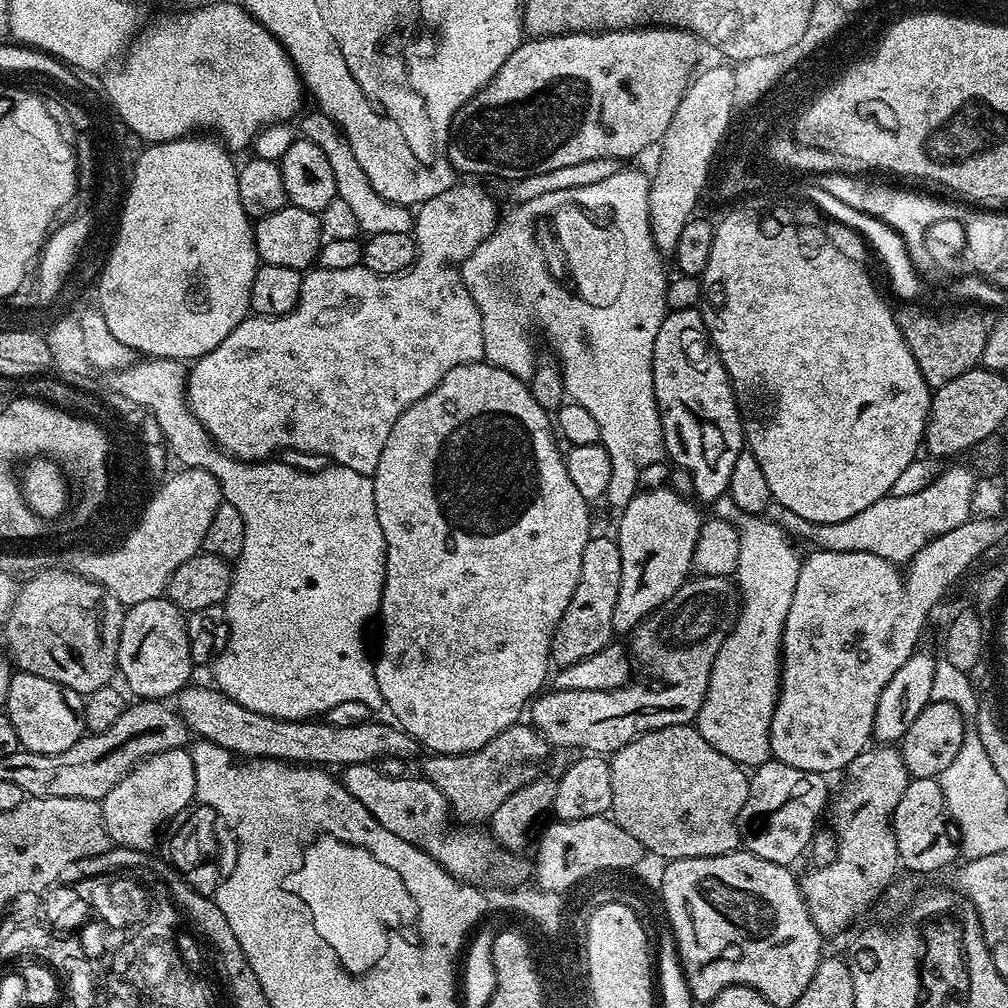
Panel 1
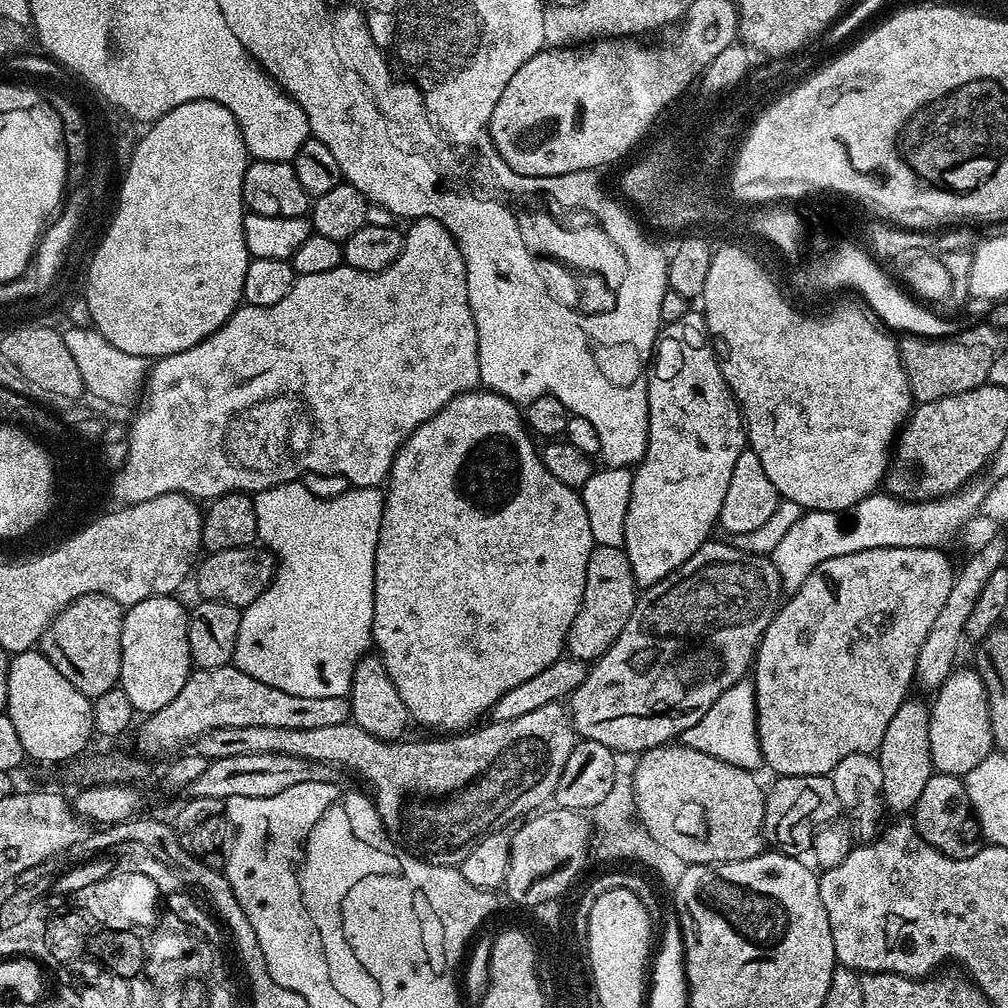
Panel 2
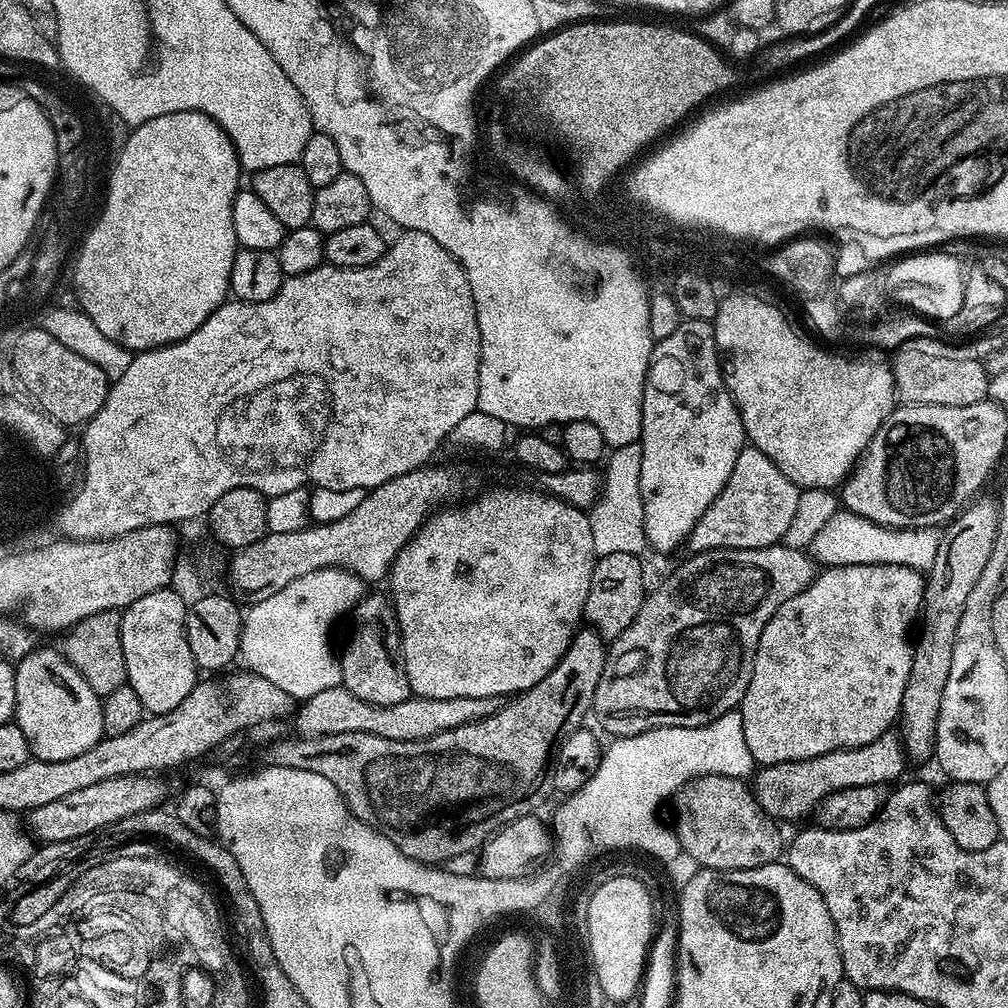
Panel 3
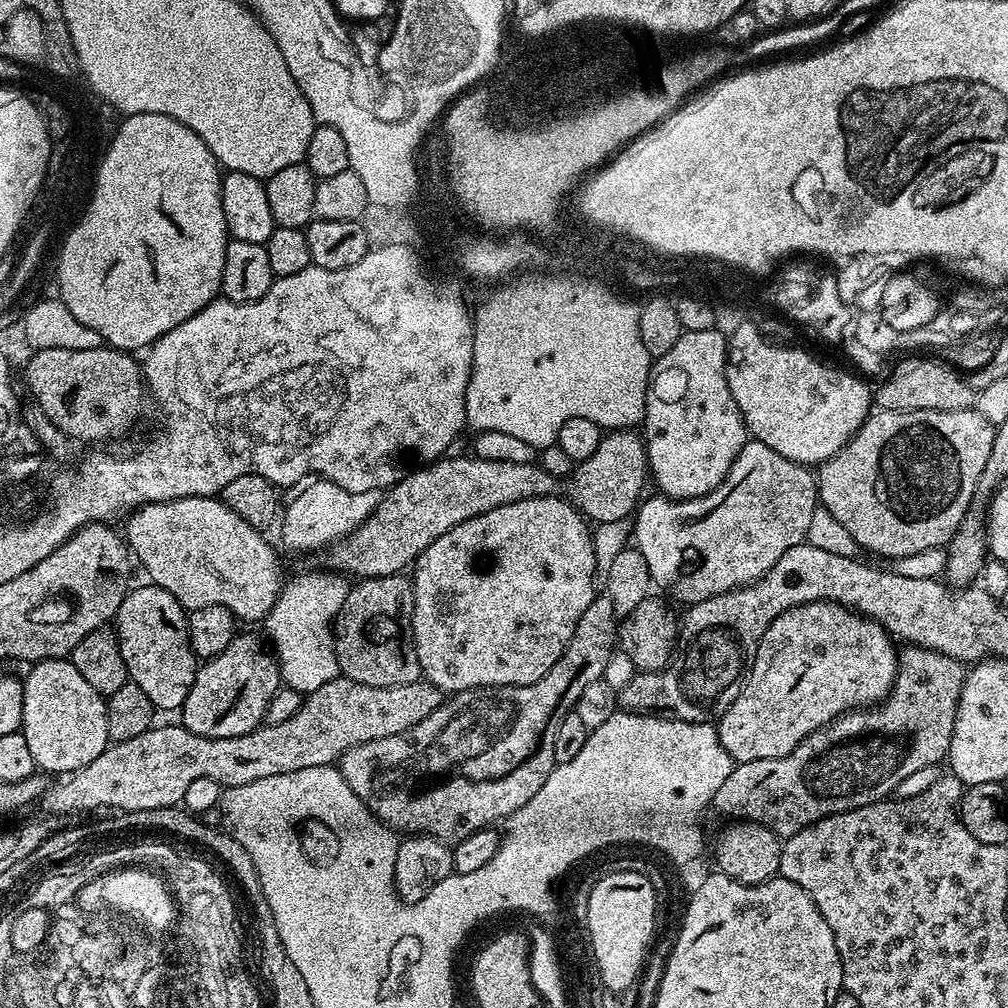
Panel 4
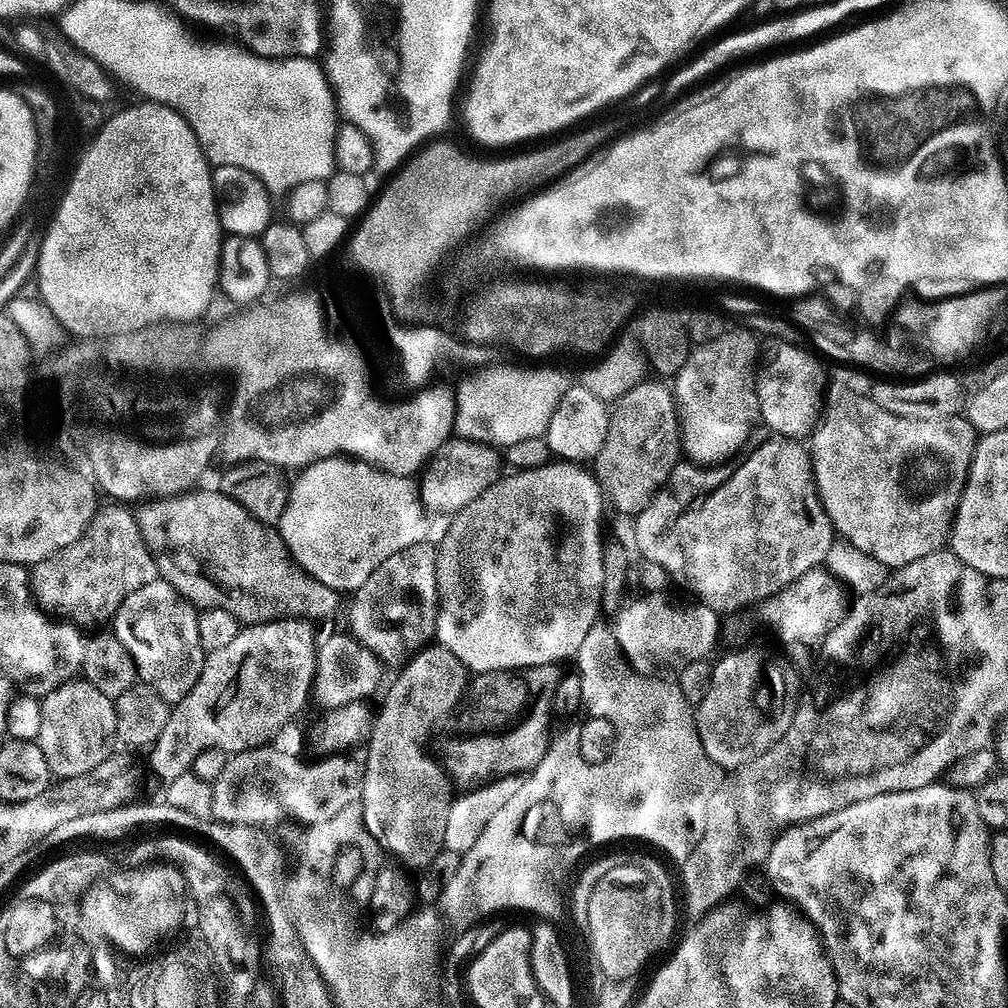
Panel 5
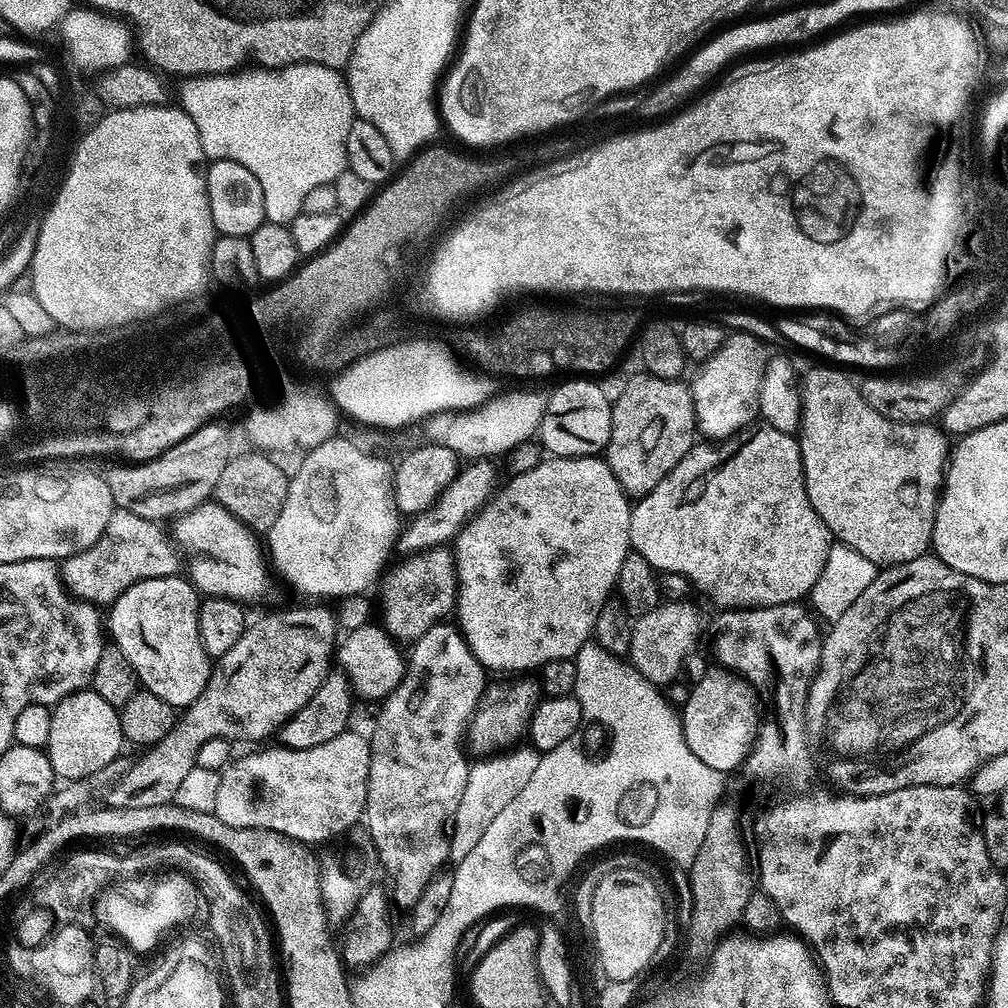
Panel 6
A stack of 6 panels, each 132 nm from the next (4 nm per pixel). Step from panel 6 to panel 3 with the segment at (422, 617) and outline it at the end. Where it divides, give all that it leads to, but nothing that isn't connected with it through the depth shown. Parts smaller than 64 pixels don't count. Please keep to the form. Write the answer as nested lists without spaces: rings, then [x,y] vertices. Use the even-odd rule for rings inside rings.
[[[365,595],[354,607],[351,620],[348,642],[340,652],[341,685],[370,705],[394,706],[408,700],[411,688],[401,658],[400,627],[391,599],[387,595]]]

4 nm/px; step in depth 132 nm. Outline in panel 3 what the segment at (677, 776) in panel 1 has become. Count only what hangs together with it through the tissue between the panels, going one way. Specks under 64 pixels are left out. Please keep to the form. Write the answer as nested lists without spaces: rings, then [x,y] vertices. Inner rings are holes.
[[[705,776],[680,789],[674,797],[676,824],[674,831],[683,852],[696,858],[701,868],[713,868],[719,872],[750,870],[758,866],[777,863],[786,848],[786,840],[780,837],[781,825],[766,815],[756,800],[756,793],[741,778],[729,776]]]

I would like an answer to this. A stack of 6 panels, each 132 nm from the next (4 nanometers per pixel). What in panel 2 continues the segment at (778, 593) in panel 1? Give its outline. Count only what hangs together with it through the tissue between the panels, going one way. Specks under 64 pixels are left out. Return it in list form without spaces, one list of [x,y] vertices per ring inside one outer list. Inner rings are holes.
[[[975,479],[959,491],[938,500],[901,500],[891,494],[873,494],[846,512],[805,511],[770,553],[785,593],[797,592],[822,562],[875,548],[938,548],[984,506],[989,481]],[[745,678],[730,686],[730,690],[723,692],[718,702],[714,702],[714,706],[710,706],[710,710],[702,714],[702,722],[690,726],[690,730],[684,732],[682,743],[686,748],[702,750],[702,754],[710,754],[722,762],[730,762],[748,772],[756,772],[764,764],[764,759],[756,729],[755,683]]]

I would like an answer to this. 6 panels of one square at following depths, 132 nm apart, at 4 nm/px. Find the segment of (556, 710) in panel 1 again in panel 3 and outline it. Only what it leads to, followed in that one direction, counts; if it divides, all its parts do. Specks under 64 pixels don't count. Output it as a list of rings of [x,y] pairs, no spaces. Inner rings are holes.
[[[781,542],[772,544],[769,548],[715,548],[709,552],[697,552],[689,555],[689,560],[669,578],[665,584],[660,584],[656,589],[649,591],[644,597],[644,605],[638,610],[634,622],[617,640],[611,641],[607,645],[608,657],[604,660],[602,678],[596,687],[596,693],[592,699],[592,712],[600,719],[600,724],[609,732],[609,737],[619,738],[621,736],[633,736],[642,734],[646,730],[655,728],[673,728],[682,726],[683,728],[697,728],[703,724],[708,724],[712,720],[717,720],[719,716],[725,716],[727,712],[739,709],[740,700],[746,694],[746,686],[750,686],[750,674],[754,670],[754,654],[758,650],[758,638],[762,638],[762,630],[766,630],[766,622],[774,618],[778,606],[794,594],[806,590],[818,575],[817,565],[813,557],[807,551],[799,548],[789,548],[787,544]]]

